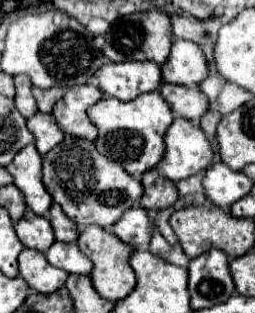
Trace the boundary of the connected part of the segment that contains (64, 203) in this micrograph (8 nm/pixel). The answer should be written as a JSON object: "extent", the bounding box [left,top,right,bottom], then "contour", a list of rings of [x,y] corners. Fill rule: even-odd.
{"extent":[42,135,142,227],"contour":[[[66,135],[60,145],[56,145],[42,159],[42,181],[52,199],[62,207],[68,219],[76,225],[100,225],[112,227],[120,215],[136,207],[142,197],[142,183],[128,175],[118,163],[102,157],[92,141],[74,139]]]}

